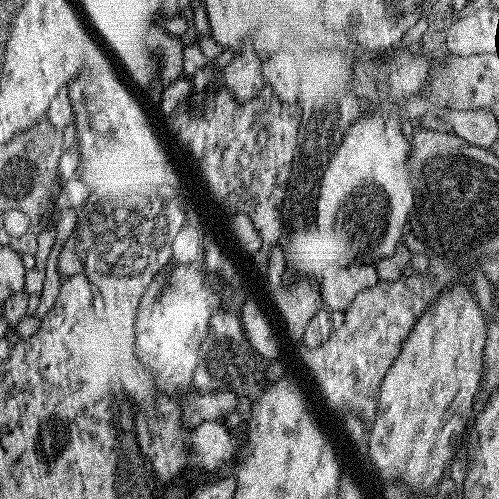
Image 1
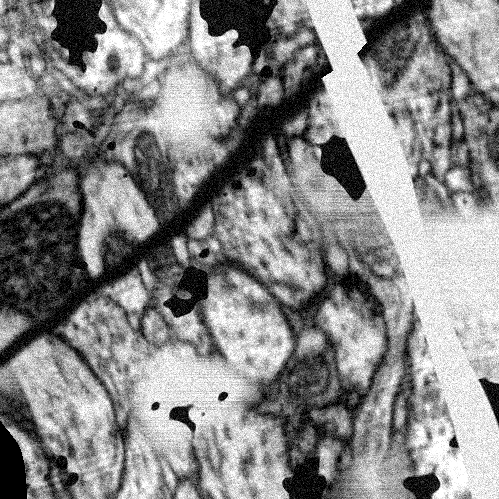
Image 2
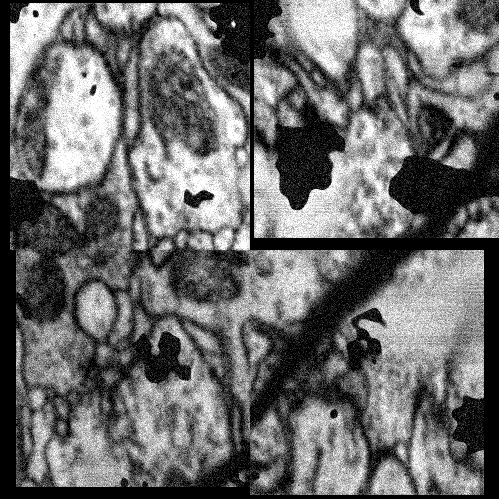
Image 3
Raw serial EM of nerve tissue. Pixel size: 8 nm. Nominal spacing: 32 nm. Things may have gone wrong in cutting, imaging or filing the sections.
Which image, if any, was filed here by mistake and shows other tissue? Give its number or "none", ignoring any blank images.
none

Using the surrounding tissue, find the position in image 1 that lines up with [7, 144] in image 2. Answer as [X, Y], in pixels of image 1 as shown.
[479, 94]

